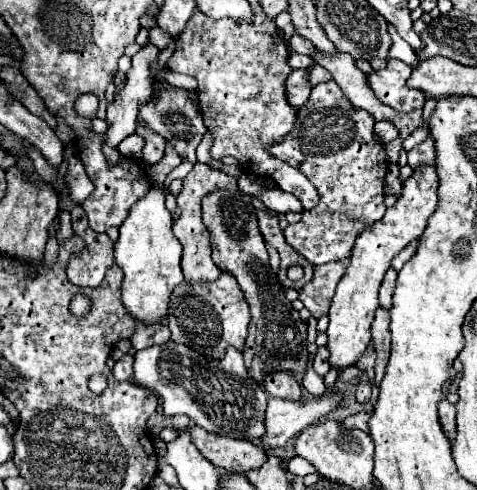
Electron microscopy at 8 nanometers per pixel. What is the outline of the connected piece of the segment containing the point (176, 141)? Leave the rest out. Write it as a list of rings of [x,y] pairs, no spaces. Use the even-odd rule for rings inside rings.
[[[169,85],[161,87],[159,97],[161,99],[157,103],[149,101],[147,105],[141,107],[137,123],[145,123],[153,131],[157,131],[167,143],[171,143],[175,147],[175,151],[179,153],[181,159],[185,159],[189,163],[197,163],[195,149],[201,143],[203,135],[207,133],[207,127],[205,127],[205,123],[201,119],[201,113],[199,113],[197,105],[189,99],[189,93],[185,89],[175,89],[175,87],[169,87]]]

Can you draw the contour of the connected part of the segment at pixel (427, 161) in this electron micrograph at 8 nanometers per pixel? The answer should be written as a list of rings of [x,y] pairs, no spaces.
[[[429,135],[421,145],[413,147],[409,151],[409,165],[411,169],[417,169],[421,165],[433,165],[435,163],[435,157],[437,157],[437,151],[435,151],[435,141],[433,137]]]

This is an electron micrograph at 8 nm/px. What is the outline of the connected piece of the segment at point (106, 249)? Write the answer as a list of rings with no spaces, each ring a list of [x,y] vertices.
[[[75,205],[71,211],[75,235],[85,239],[85,249],[69,261],[69,281],[79,287],[99,287],[105,277],[105,271],[115,263],[113,241],[105,233],[95,233],[89,223],[83,207]]]

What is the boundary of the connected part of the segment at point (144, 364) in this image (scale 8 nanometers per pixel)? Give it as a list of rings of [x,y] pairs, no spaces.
[[[169,341],[167,345],[153,345],[139,351],[135,383],[151,389],[163,401],[165,415],[183,413],[199,427],[245,441],[257,441],[263,433],[263,417],[267,407],[267,393],[249,375],[245,375],[243,355],[233,347],[227,349],[221,361],[197,355],[185,345]]]

